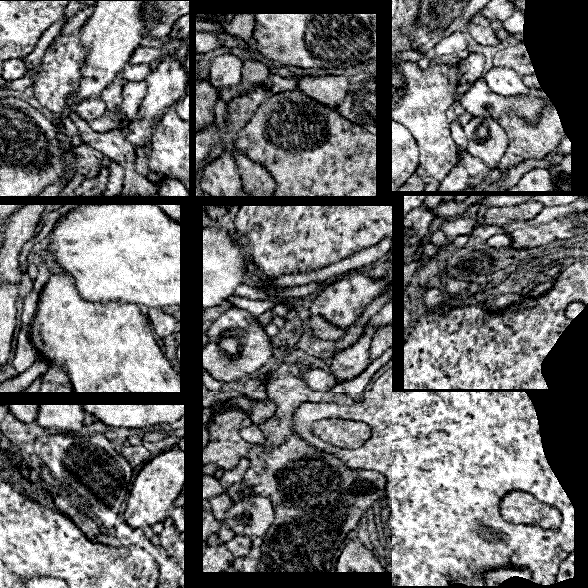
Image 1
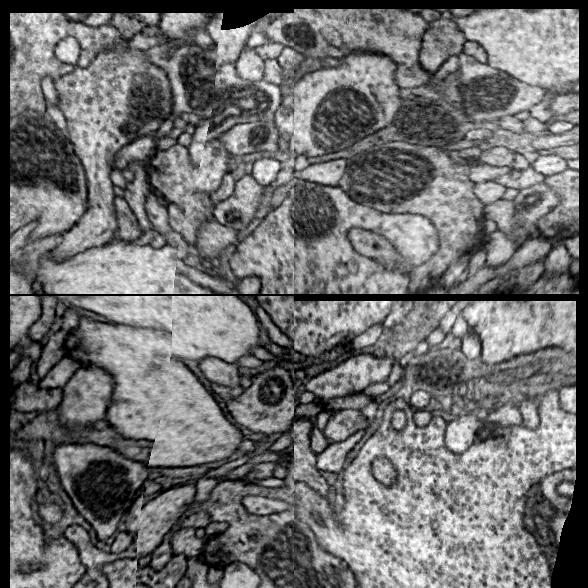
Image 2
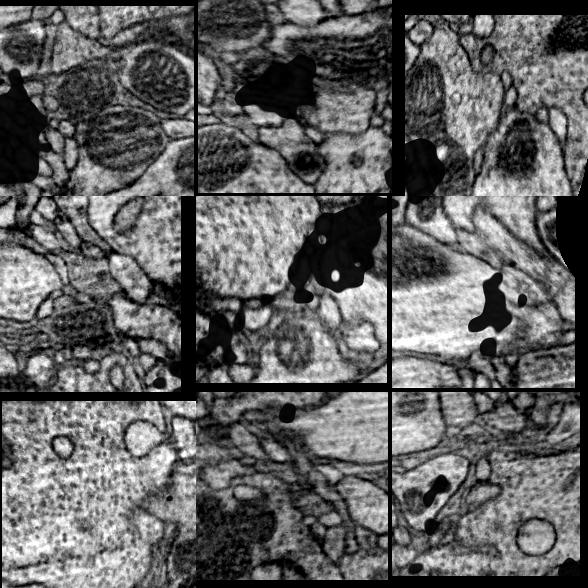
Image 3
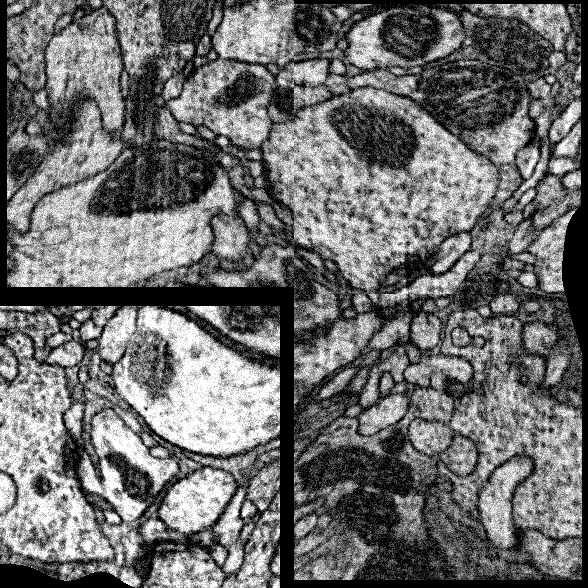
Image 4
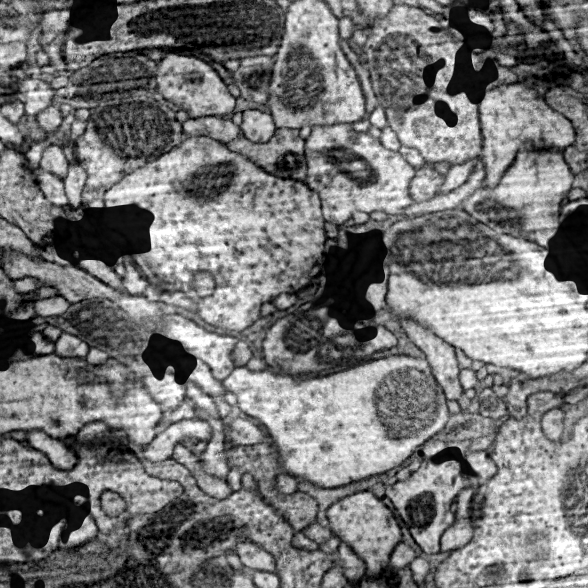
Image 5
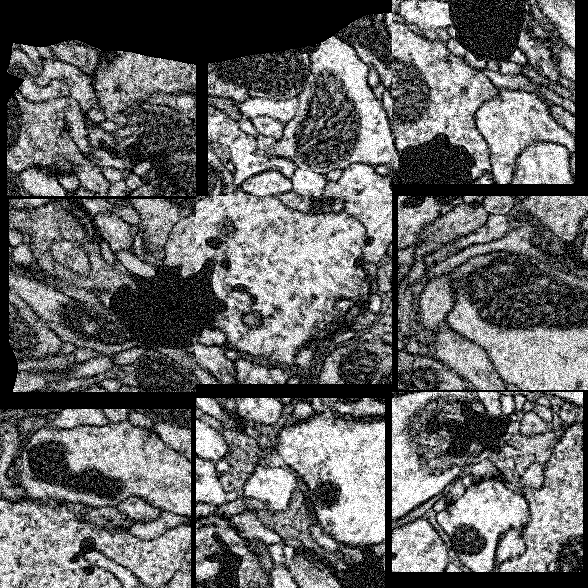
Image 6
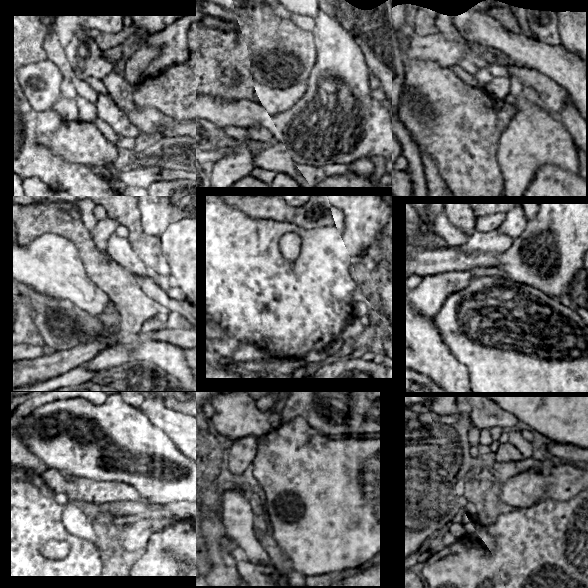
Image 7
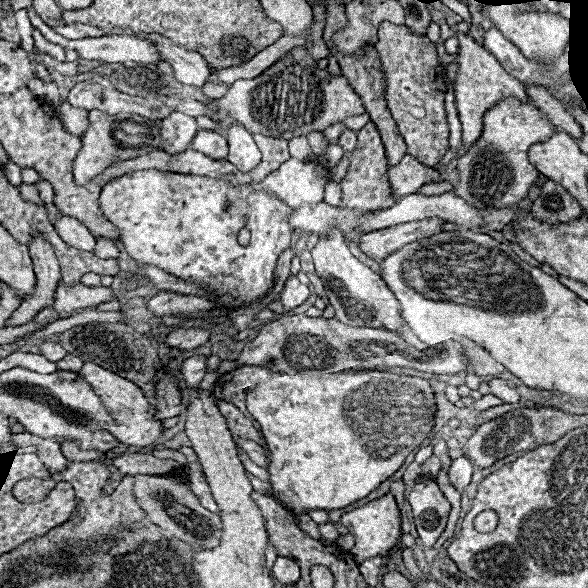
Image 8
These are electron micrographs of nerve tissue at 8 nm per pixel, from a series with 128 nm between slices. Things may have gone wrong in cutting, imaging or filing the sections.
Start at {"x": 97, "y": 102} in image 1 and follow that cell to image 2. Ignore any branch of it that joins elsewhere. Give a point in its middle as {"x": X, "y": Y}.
{"x": 136, "y": 192}

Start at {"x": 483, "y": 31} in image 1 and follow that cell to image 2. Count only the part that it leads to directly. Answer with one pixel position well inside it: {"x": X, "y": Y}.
{"x": 509, "y": 124}

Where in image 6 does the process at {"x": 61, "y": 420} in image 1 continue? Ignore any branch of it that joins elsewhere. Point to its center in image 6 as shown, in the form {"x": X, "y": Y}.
{"x": 466, "y": 357}

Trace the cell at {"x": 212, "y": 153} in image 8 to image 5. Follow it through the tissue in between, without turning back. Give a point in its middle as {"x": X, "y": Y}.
{"x": 222, "y": 130}

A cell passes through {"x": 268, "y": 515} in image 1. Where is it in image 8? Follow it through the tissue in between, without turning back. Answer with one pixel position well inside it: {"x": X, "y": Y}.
{"x": 286, "y": 569}

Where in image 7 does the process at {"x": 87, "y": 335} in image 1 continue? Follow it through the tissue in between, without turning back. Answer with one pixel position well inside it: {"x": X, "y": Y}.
{"x": 322, "y": 494}

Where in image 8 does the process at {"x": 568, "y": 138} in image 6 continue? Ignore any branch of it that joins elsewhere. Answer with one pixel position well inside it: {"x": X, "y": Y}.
{"x": 481, "y": 80}

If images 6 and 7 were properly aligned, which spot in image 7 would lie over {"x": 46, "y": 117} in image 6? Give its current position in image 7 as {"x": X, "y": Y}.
{"x": 52, "y": 125}

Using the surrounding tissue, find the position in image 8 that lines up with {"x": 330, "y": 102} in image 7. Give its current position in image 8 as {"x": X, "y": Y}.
{"x": 290, "y": 73}

